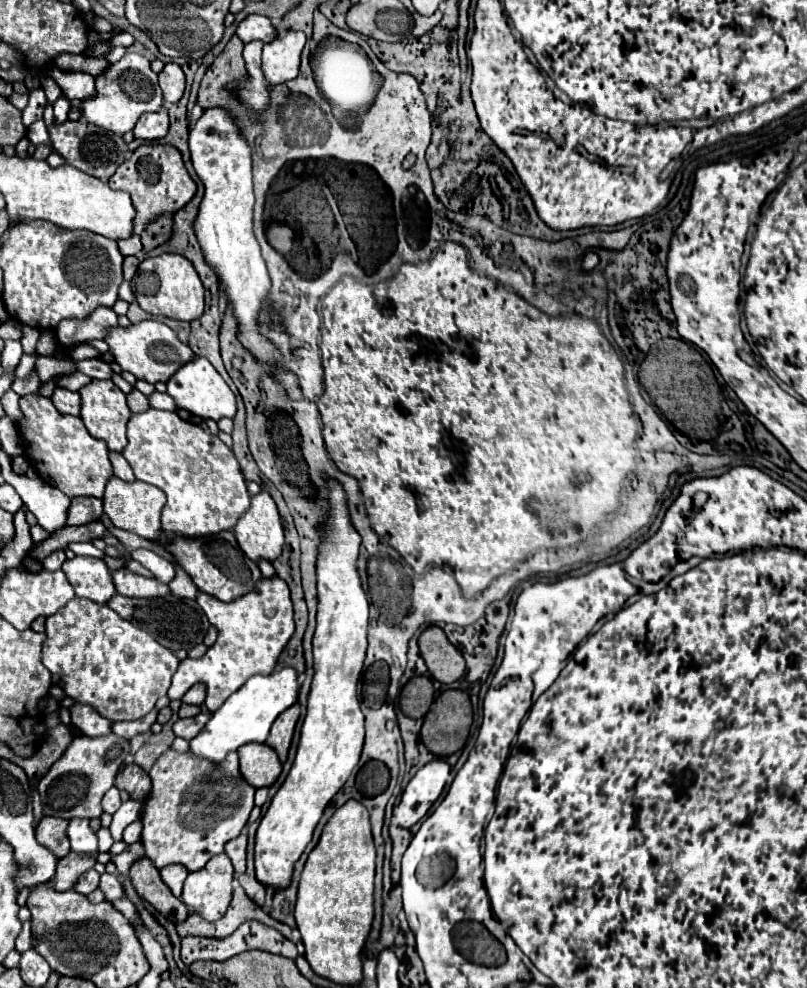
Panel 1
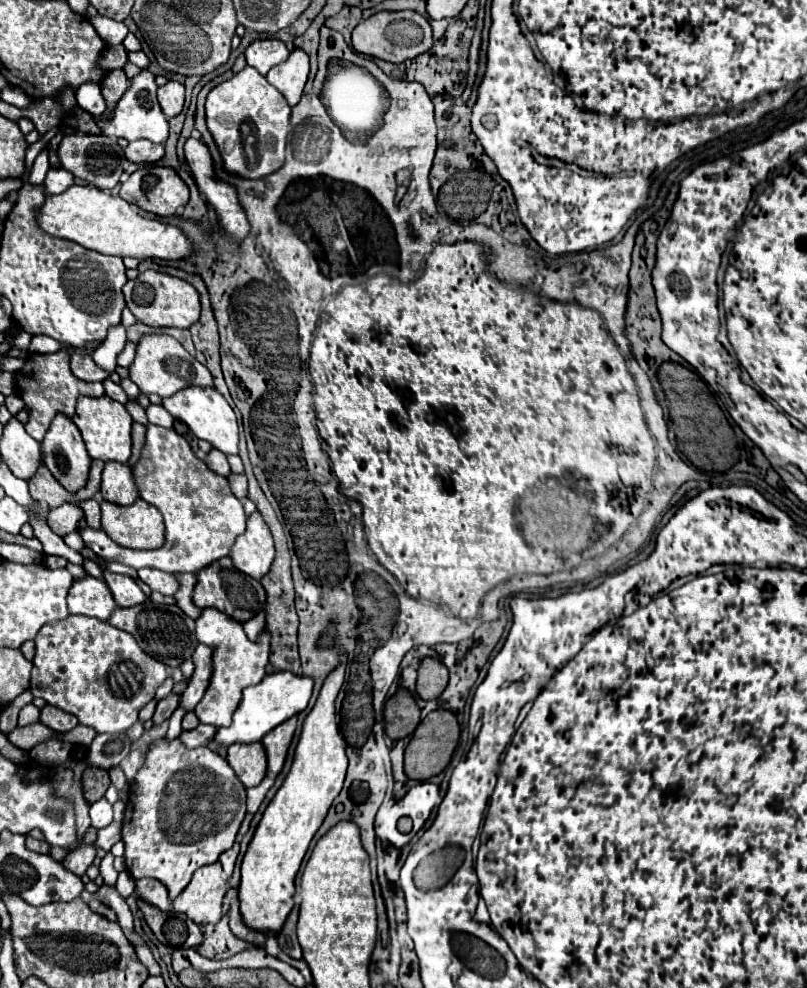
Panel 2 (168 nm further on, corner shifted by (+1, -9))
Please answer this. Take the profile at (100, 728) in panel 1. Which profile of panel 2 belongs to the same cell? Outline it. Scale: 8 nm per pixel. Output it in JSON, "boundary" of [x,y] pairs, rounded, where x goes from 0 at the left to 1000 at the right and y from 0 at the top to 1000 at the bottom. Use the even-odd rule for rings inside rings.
{"boundary":[[[53,716],[51,718],[51,732],[56,732],[58,736],[63,736],[66,740],[73,740],[73,742],[83,742],[88,738],[93,738],[98,734],[98,728],[88,722],[81,722],[71,716]]]}

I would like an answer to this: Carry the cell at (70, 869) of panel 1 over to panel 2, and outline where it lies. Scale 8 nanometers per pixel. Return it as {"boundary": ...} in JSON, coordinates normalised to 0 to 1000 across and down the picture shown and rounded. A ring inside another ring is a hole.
{"boundary":[[[100,855],[95,861],[88,861],[76,873],[83,882],[100,888],[100,886],[105,886],[105,882],[115,873],[115,869],[118,869],[118,855]]]}

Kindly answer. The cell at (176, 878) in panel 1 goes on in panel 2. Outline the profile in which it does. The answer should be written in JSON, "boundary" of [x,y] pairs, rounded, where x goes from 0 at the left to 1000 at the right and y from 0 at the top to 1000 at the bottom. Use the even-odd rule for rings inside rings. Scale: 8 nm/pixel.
{"boundary":[[[172,890],[170,898],[167,898],[167,908],[175,908],[175,910],[190,914],[192,918],[200,918],[200,922],[209,922],[209,918],[212,918],[207,898],[195,890]]]}

